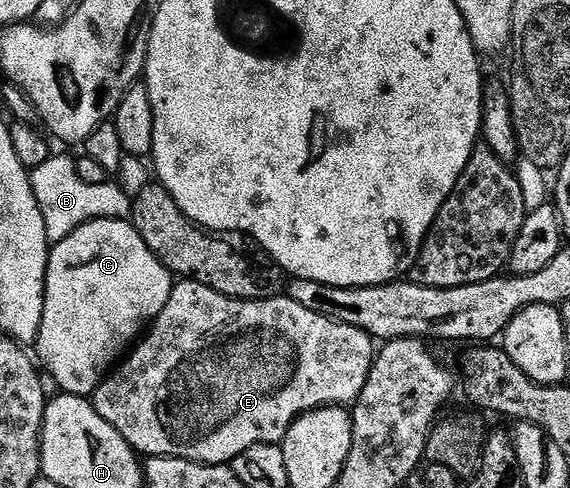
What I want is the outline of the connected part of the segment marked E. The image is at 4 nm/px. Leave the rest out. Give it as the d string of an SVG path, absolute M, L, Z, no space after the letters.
M178 281L163 312L159 312L159 316L153 319L140 341L124 355L120 365L101 379L91 395L91 401L99 416L103 416L107 424L114 426L138 455L149 458L186 458L192 462L206 462L209 466L224 466L252 445L281 443L285 439L287 428L291 428L299 415L321 407L321 316L319 312L307 312L307 308L295 304L295 300L287 296L256 300L228 298L198 282Z

